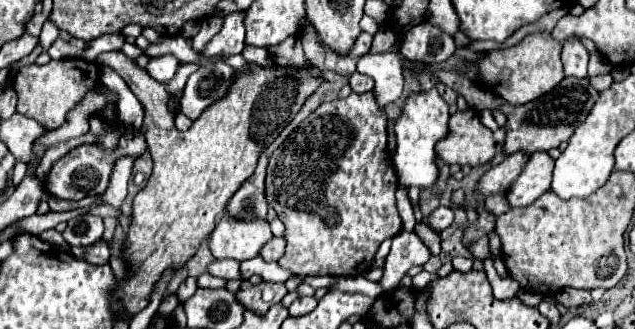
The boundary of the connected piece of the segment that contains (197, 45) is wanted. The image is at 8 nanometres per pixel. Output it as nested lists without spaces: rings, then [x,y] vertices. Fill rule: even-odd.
[[[215,16],[215,18],[207,18],[207,20],[201,24],[199,34],[191,40],[193,50],[201,50],[201,48],[203,48],[201,44],[207,44],[207,42],[221,30],[221,26],[223,26],[223,18],[219,18],[219,16]]]

